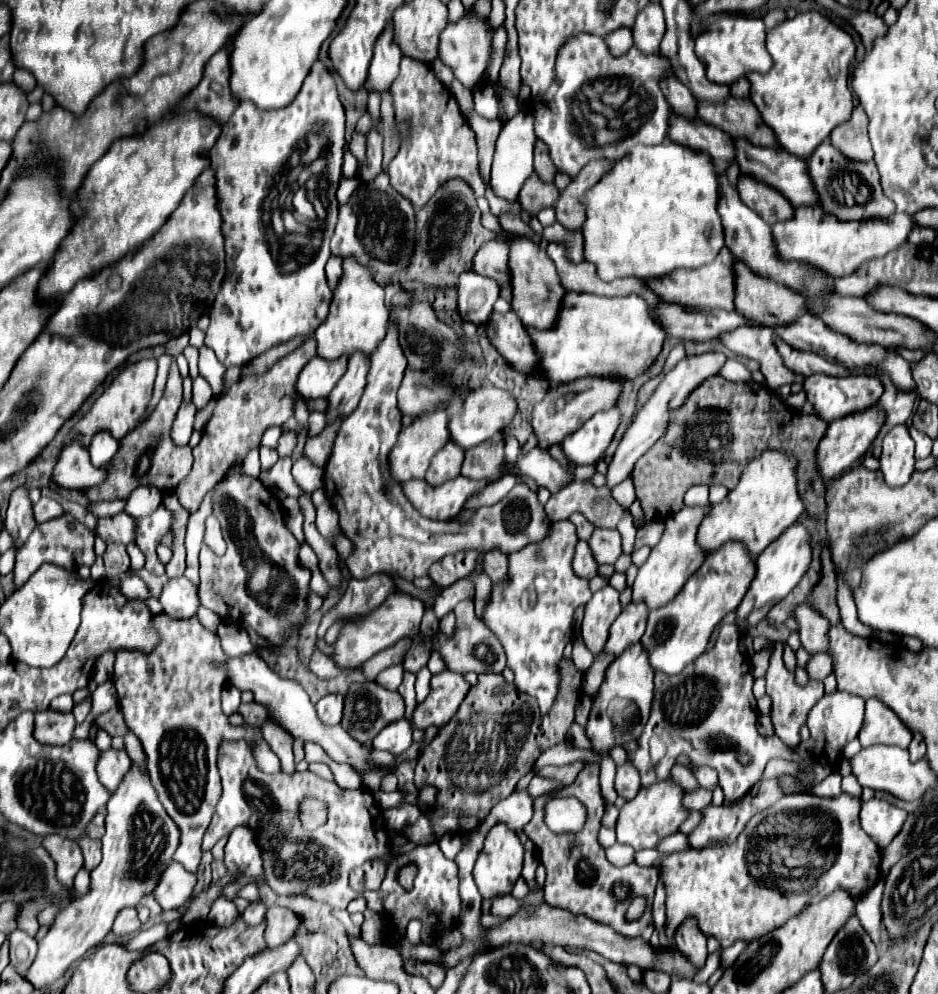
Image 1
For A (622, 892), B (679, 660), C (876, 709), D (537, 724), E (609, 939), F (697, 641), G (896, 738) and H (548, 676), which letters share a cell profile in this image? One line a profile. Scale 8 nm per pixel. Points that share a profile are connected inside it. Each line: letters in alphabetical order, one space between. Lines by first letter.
A
B F
C G
D
E
H

